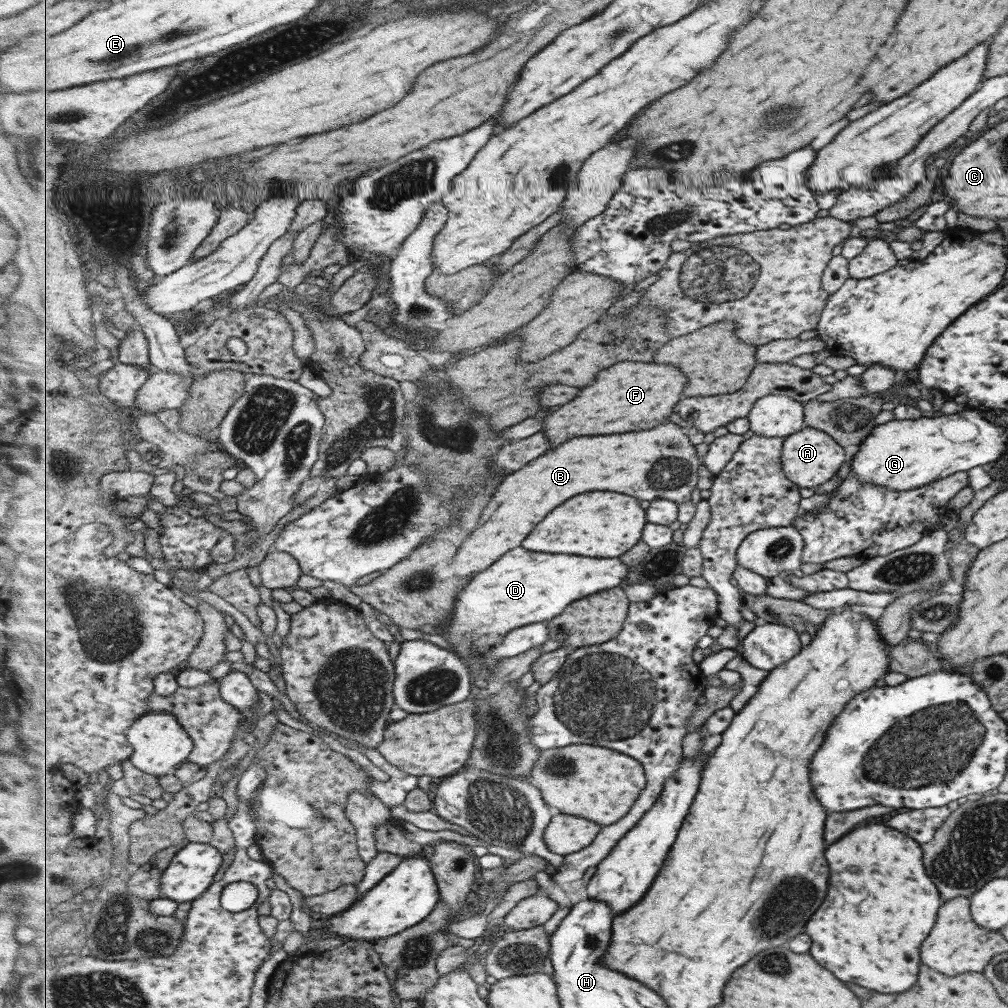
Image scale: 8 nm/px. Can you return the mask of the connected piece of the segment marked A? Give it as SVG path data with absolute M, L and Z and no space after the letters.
M805 426L801 432L786 437L784 442L782 462L787 478L803 490L809 490L827 482L837 472L837 468L843 464L843 460L845 460L845 454L841 446L837 446L831 435L825 431Z

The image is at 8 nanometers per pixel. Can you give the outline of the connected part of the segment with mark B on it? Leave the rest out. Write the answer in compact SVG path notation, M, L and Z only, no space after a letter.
M666 420L655 430L635 434L573 438L557 450L547 452L543 458L537 458L523 470L507 476L495 490L487 510L483 510L479 530L467 538L451 562L441 562L437 572L445 580L453 576L465 578L487 570L509 550L521 546L549 512L577 494L611 490L649 503L657 499L671 500L678 505L691 502L699 480L699 466L701 460L687 436L687 429Z

